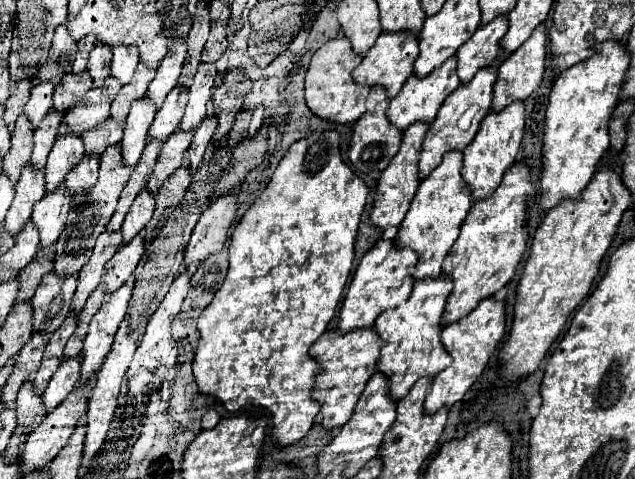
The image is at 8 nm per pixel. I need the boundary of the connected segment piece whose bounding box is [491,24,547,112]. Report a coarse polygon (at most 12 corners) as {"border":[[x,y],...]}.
{"border":[[545,26],[499,66],[493,112],[527,100],[545,72]]}

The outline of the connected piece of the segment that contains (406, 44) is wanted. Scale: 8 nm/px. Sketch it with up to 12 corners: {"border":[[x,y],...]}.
{"border":[[383,32],[353,80],[393,98],[419,54],[411,32]]}

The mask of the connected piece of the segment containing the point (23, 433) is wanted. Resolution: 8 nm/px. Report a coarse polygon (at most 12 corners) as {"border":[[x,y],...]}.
{"border":[[25,380],[17,394],[17,430],[7,460],[21,452],[29,432],[47,412],[33,380]]}

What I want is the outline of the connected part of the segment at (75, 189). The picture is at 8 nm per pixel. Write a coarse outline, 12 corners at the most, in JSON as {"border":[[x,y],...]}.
{"border":[[85,154],[65,176],[75,196],[97,182],[99,156]]}

